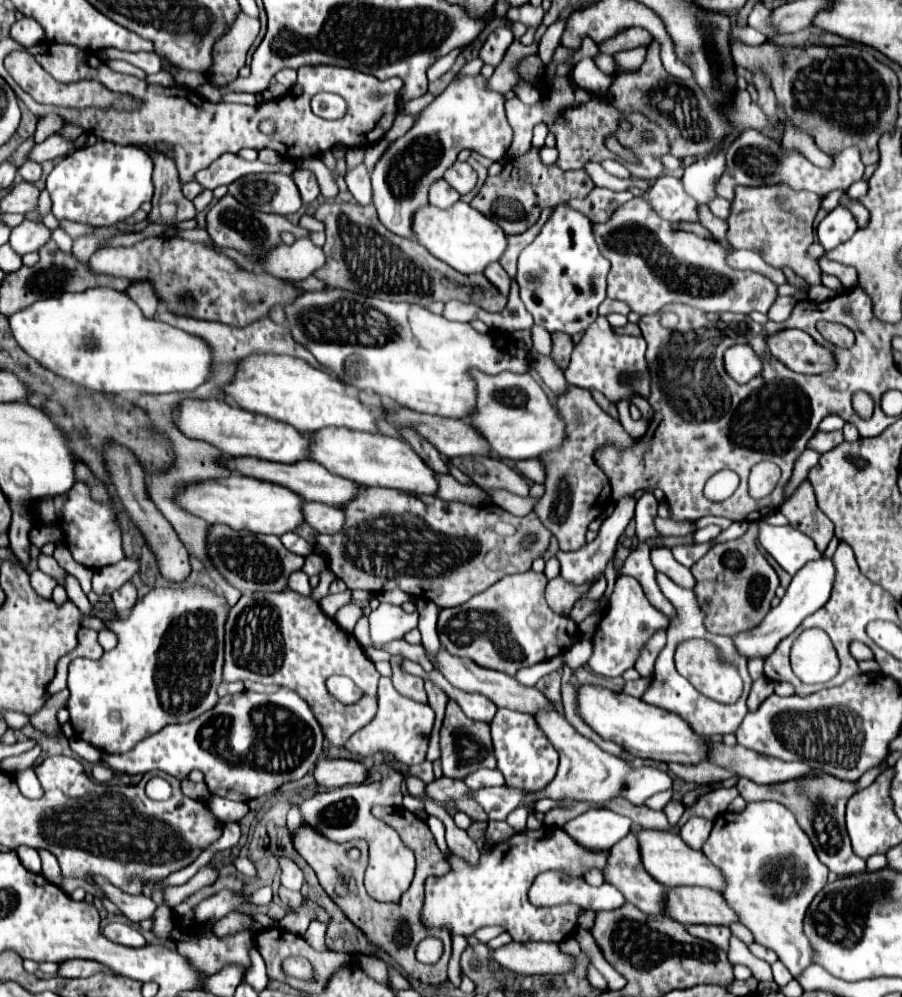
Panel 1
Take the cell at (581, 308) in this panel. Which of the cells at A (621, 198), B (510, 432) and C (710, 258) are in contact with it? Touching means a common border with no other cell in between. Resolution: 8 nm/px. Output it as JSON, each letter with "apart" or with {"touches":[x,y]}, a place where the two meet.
{"A":{"touches":[580,212]},"B":"apart","C":{"touches":[604,256]}}

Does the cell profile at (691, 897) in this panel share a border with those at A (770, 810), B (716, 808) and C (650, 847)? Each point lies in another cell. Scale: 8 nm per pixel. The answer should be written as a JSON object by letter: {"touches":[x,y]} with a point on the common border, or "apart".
{"A":{"touches":[730,907]},"B":"apart","C":{"touches":[696,886]}}

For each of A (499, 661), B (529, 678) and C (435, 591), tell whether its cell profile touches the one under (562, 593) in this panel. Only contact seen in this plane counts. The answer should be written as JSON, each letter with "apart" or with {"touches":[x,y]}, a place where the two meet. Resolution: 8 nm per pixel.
{"A":{"touches":[549,606]},"B":"apart","C":"apart"}

